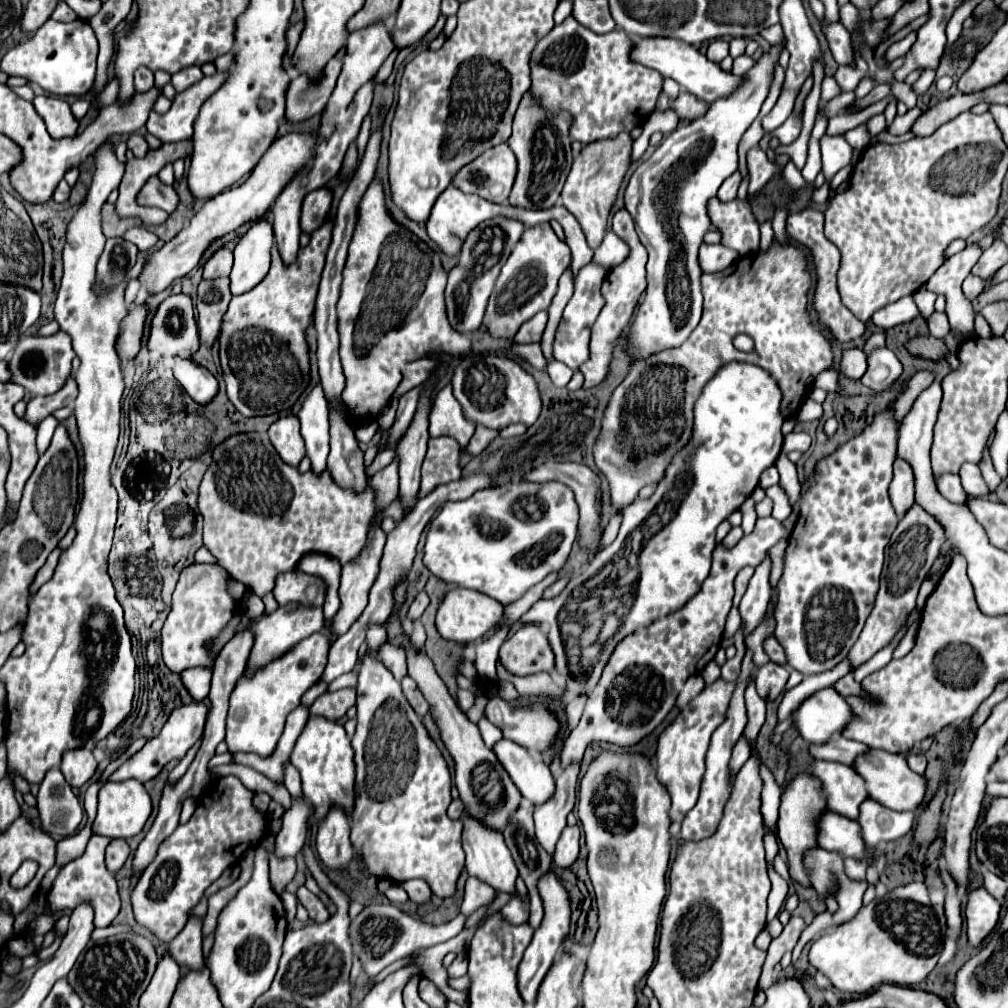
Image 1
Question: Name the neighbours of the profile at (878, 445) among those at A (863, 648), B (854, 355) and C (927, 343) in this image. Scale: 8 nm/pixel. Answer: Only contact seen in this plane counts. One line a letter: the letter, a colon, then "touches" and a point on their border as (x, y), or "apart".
A: touches (877, 590)
B: apart
C: apart

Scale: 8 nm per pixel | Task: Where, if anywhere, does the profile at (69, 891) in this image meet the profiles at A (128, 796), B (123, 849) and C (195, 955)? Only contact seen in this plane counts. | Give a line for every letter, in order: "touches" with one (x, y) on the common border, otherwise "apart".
A: touches (102, 835)
B: touches (105, 860)
C: apart

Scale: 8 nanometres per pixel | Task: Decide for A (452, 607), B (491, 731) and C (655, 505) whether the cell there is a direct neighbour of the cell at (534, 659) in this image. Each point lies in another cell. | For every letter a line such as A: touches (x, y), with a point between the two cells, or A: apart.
A: apart
B: apart
C: touches (546, 638)

